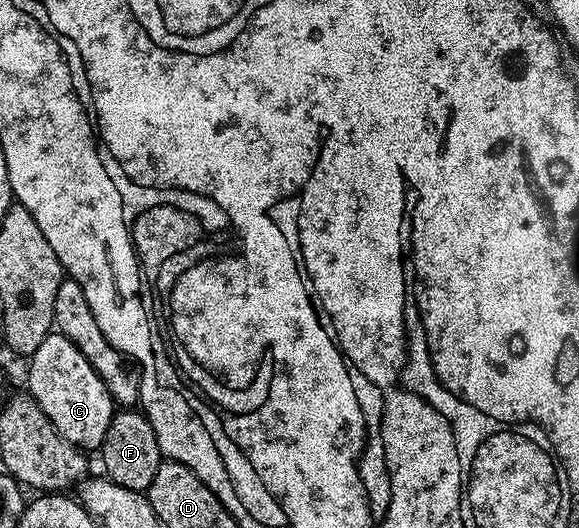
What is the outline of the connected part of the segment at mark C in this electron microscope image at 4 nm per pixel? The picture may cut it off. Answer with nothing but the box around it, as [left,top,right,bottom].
[26,333,117,452]

